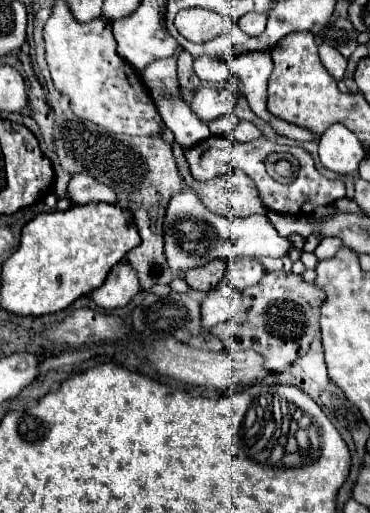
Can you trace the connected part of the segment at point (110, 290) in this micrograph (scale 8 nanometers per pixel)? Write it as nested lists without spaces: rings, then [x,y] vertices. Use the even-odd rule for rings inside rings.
[[[120,262],[110,270],[106,282],[92,292],[92,300],[104,310],[114,310],[126,306],[138,292],[140,284],[134,268],[126,262]]]

